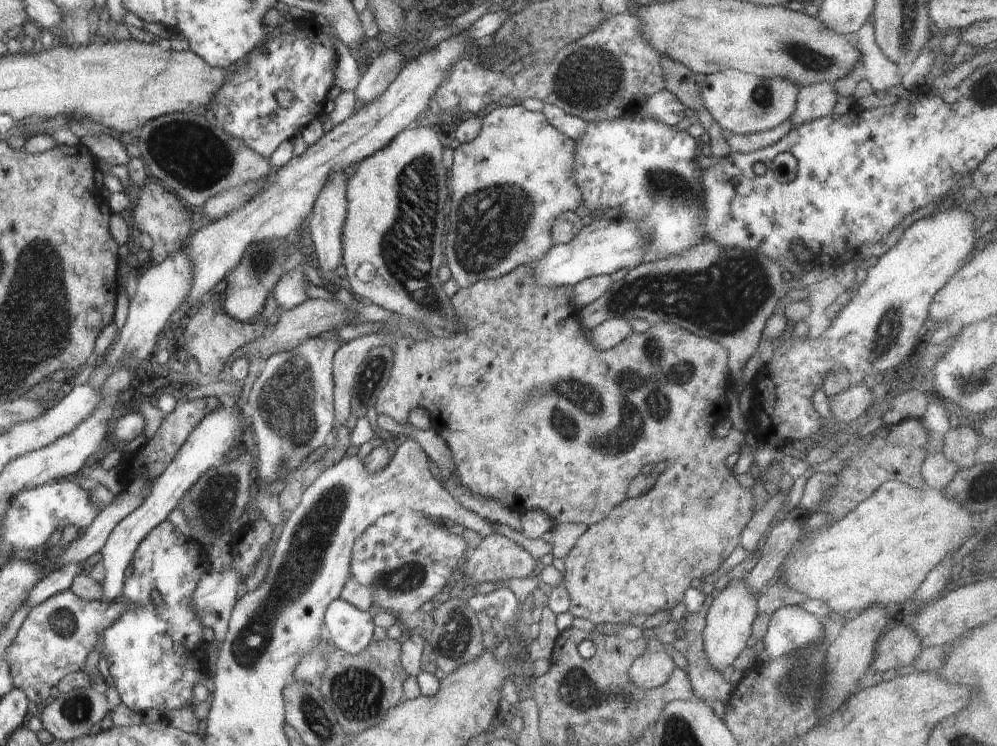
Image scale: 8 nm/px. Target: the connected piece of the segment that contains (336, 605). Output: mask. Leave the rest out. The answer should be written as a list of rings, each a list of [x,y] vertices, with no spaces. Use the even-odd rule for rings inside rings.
[[[340,598],[328,604],[325,629],[330,643],[348,652],[358,654],[370,644],[374,633],[373,611],[357,609]]]

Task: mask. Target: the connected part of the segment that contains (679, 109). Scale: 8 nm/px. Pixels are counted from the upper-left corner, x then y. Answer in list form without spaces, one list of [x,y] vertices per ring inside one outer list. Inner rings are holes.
[[[664,89],[653,94],[644,104],[644,108],[637,113],[658,120],[666,126],[676,127],[676,124],[685,117],[685,109],[684,104],[670,90]]]

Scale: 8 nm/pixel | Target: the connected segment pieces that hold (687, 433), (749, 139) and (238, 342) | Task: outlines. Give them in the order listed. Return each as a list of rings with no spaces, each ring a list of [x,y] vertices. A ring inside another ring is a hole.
[[[533,264],[517,266],[513,271],[510,271],[505,275],[499,276],[495,279],[475,282],[468,288],[460,287],[458,292],[456,292],[456,294],[454,294],[451,298],[451,301],[454,314],[456,314],[456,318],[458,318],[458,325],[462,325],[462,330],[457,330],[455,334],[451,332],[446,338],[438,339],[436,337],[431,337],[424,341],[414,341],[410,337],[399,338],[391,346],[393,352],[391,376],[388,384],[386,384],[386,386],[380,391],[380,394],[378,394],[378,398],[376,398],[375,402],[375,408],[378,414],[386,414],[386,416],[390,416],[390,418],[395,419],[396,422],[400,422],[400,424],[408,424],[408,426],[411,425],[409,423],[409,414],[412,409],[417,407],[425,408],[428,412],[430,412],[430,414],[432,414],[432,416],[436,416],[439,419],[440,424],[442,424],[441,437],[446,441],[446,444],[448,444],[450,454],[453,454],[454,464],[456,464],[456,476],[458,476],[458,480],[460,480],[460,484],[462,484],[462,486],[470,488],[470,492],[474,492],[474,494],[478,494],[478,496],[485,496],[486,498],[502,501],[509,508],[512,508],[513,510],[518,509],[520,512],[523,510],[529,511],[532,508],[538,508],[539,510],[544,511],[555,524],[570,522],[572,524],[586,524],[586,526],[589,526],[587,531],[578,538],[573,548],[563,559],[565,563],[563,582],[566,585],[566,590],[570,597],[570,606],[568,611],[573,618],[580,617],[588,619],[592,622],[592,624],[605,624],[608,622],[612,624],[620,624],[628,622],[630,618],[636,615],[645,615],[648,617],[658,612],[671,611],[674,607],[682,604],[684,593],[688,590],[688,588],[690,588],[692,580],[700,580],[700,578],[704,579],[706,576],[713,574],[714,572],[719,572],[724,562],[728,559],[729,554],[740,544],[740,533],[744,530],[744,527],[748,524],[748,521],[755,513],[754,511],[758,509],[760,500],[752,493],[752,489],[744,488],[740,485],[740,483],[738,483],[733,469],[727,468],[725,464],[726,458],[728,458],[729,454],[732,454],[735,451],[739,452],[740,448],[746,444],[745,433],[739,432],[733,428],[724,438],[716,438],[716,436],[712,434],[712,432],[714,432],[715,425],[719,424],[720,421],[727,417],[728,388],[733,384],[731,372],[728,368],[728,350],[726,350],[724,346],[720,346],[720,344],[716,344],[716,342],[708,340],[708,338],[698,338],[698,335],[688,332],[688,330],[684,330],[684,328],[680,328],[674,323],[662,321],[652,325],[648,329],[648,332],[644,332],[642,334],[633,332],[630,336],[624,338],[622,342],[619,342],[611,349],[600,351],[594,346],[588,346],[590,342],[583,338],[583,333],[580,331],[580,322],[578,320],[578,318],[580,318],[579,309],[576,309],[572,304],[570,304],[570,290],[572,290],[572,287],[570,286],[540,288],[540,286],[536,284],[536,280],[534,280]],[[666,458],[668,458],[668,462],[670,462],[670,464],[668,464],[668,466],[664,468],[664,472],[658,476],[658,480],[656,480],[656,484],[650,488],[650,492],[646,492],[646,494],[642,494],[642,496],[638,496],[638,498],[628,498],[626,495],[626,488],[628,488],[628,484],[630,484],[630,480],[638,474],[638,470],[642,468],[642,462],[644,462],[644,460],[646,460],[646,462],[648,462],[648,460],[654,460],[654,462],[666,462]]]
[[[788,118],[788,120],[784,120],[782,124],[776,126],[776,128],[772,128],[772,130],[735,135],[731,132],[725,132],[724,138],[732,151],[748,153],[776,143],[793,128],[794,124]]]
[[[214,295],[207,301],[203,301],[202,306],[194,316],[186,319],[184,324],[184,350],[187,354],[196,359],[199,369],[204,378],[211,376],[218,377],[224,369],[228,358],[248,342],[260,338],[266,330],[266,321],[259,316],[254,322],[240,322],[232,318],[223,311],[220,295]]]

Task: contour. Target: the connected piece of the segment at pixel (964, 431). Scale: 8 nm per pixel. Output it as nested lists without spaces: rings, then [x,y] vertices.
[[[951,427],[942,446],[943,454],[952,462],[958,464],[958,469],[972,468],[977,462],[976,451],[981,443],[978,437],[969,427]]]

